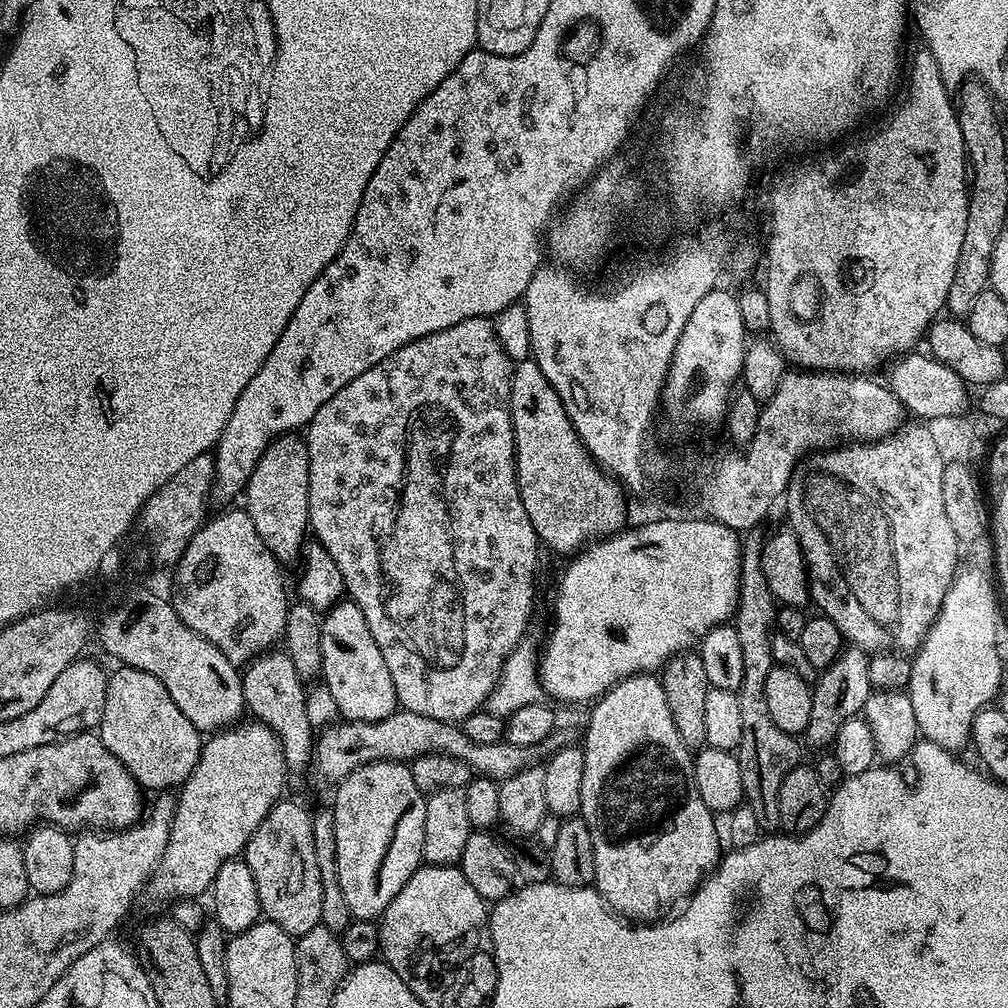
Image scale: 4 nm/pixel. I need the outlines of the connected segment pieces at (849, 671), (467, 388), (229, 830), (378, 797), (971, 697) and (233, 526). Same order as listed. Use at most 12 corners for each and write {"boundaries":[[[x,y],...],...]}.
{"boundaries":[[[848,646],[811,685],[802,740],[824,750],[860,716],[869,653]],[[466,318],[306,426],[397,705],[481,711],[536,604],[514,361]],[[265,724],[209,735],[179,789],[160,900],[203,897],[286,777]],[[407,763],[341,780],[342,898],[375,921],[422,866],[426,793]],[[980,568],[911,657],[919,735],[959,753],[1001,691]],[[243,507],[202,523],[170,603],[232,664],[283,641],[281,561]]]}

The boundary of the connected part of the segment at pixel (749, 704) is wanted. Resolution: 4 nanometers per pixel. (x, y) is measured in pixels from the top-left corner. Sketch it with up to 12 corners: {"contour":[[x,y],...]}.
{"contour":[[743,533],[734,626],[742,646],[738,749],[758,826],[780,828],[778,790],[802,744],[766,707],[777,601],[765,533]]}

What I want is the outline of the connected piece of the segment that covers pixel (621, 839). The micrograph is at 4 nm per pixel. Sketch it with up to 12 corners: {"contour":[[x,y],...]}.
{"contour":[[663,683],[591,705],[594,887],[652,922],[720,862]]}

